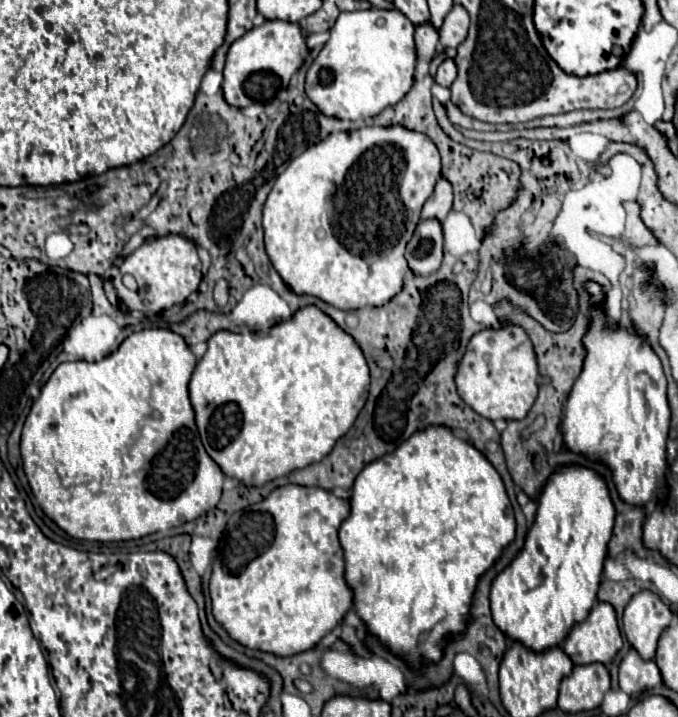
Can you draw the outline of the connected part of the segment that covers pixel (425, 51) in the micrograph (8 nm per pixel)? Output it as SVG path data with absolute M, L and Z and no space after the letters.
M424 24L424 26L416 28L414 40L416 40L416 56L418 56L418 60L430 62L434 58L434 54L436 54L436 48L438 48L438 32L434 30L434 26Z

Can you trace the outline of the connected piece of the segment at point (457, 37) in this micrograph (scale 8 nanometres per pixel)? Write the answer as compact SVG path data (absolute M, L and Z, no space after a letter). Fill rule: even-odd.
M458 4L450 10L450 14L446 16L442 30L440 30L440 44L446 48L456 48L460 46L466 36L468 36L468 12L464 12L464 8L460 8Z

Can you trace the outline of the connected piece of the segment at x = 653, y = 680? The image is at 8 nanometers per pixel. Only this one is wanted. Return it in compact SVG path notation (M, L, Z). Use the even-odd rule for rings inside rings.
M630 650L628 656L622 660L618 678L620 678L620 690L626 692L628 696L638 696L644 690L650 690L662 682L656 662L640 660L636 650Z

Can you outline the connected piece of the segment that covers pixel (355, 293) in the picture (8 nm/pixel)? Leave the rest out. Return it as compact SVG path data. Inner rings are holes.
M362 126L358 130L352 132L336 132L332 136L328 136L328 140L322 140L314 146L310 146L308 150L304 150L298 158L294 158L290 162L290 166L278 176L272 192L266 198L264 204L264 220L262 220L262 228L264 228L264 246L266 246L266 254L274 266L274 270L280 274L280 278L284 280L284 284L294 292L294 294L308 294L308 296L316 296L322 302L338 308L338 310L358 310L358 308L368 308L368 306L380 306L388 300L392 300L404 284L404 274L408 272L408 264L404 258L404 248L408 244L408 240L412 238L416 224L420 220L420 210L424 206L424 202L430 198L436 182L440 178L440 154L438 148L434 146L434 142L420 134L420 132L412 132L400 126L392 126L392 128L376 128L376 126Z

